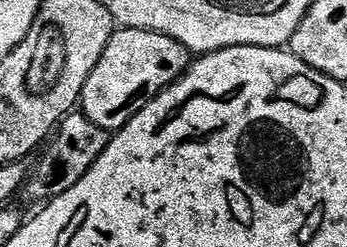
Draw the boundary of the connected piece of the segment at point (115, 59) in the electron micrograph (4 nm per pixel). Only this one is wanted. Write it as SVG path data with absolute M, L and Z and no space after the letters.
M115 29L104 48L104 56L92 68L82 89L81 113L100 124L100 128L117 132L124 129L161 90L166 90L190 68L192 52L184 44L151 30Z

